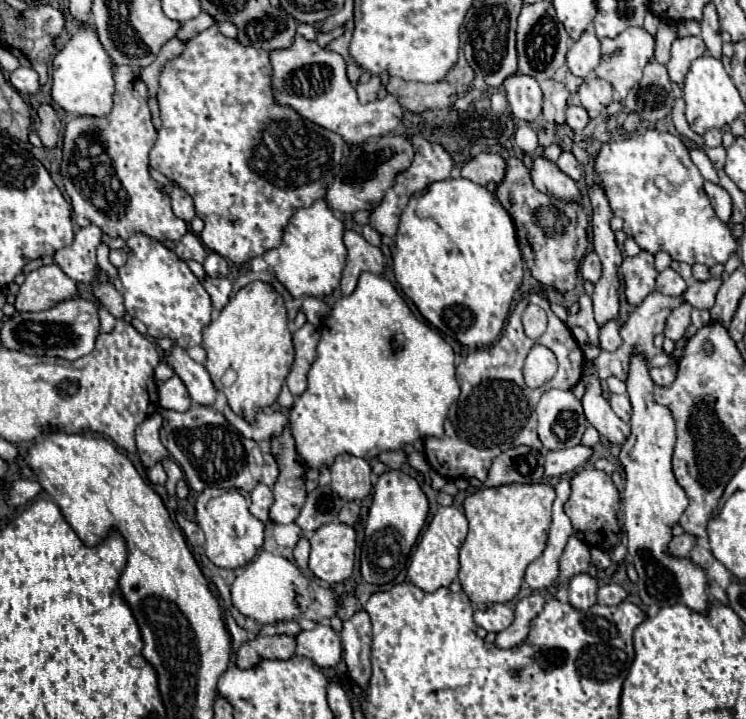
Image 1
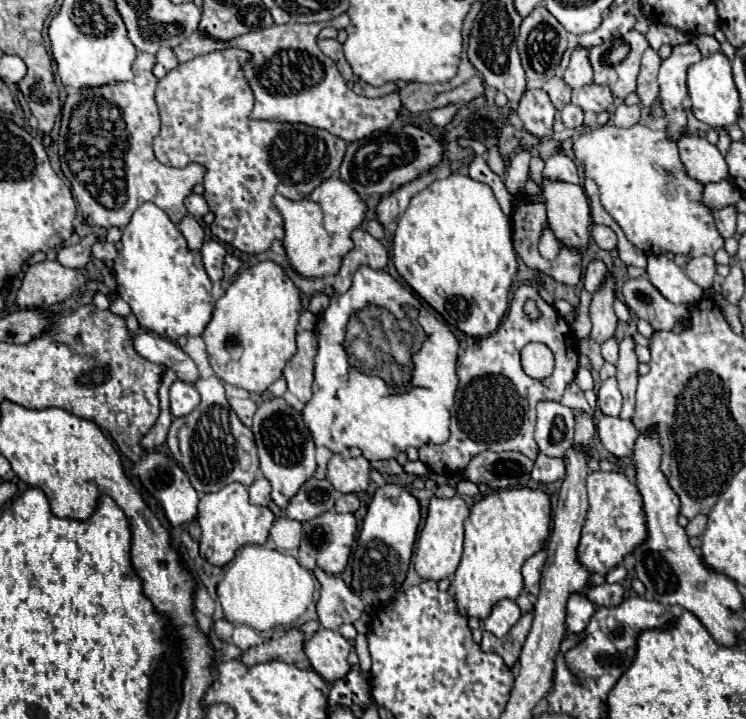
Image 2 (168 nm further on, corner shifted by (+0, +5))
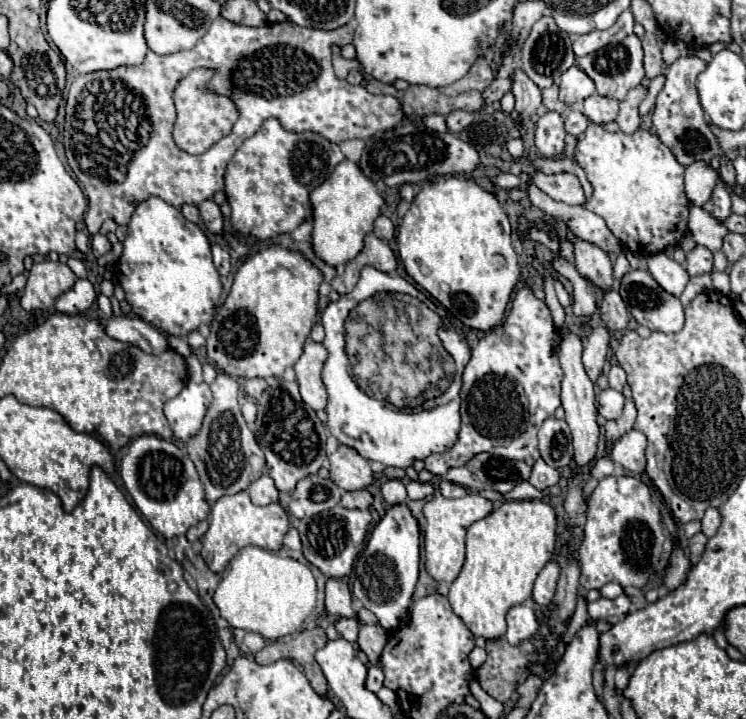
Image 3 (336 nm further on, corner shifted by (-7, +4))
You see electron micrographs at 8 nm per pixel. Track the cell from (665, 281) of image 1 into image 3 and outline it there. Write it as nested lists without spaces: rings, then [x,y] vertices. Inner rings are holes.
[[[658,252],[654,256],[648,256],[648,270],[654,276],[654,280],[670,294],[680,296],[688,284],[688,272],[670,256],[664,252]]]

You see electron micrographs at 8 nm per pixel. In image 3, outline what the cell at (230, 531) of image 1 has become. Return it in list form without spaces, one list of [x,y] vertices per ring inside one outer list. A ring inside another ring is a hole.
[[[238,492],[232,496],[222,496],[212,504],[212,518],[210,528],[204,534],[202,540],[202,558],[214,572],[222,572],[228,562],[236,556],[238,550],[244,546],[260,546],[266,550],[276,552],[282,546],[282,538],[288,532],[288,514],[280,504],[268,504],[268,506],[254,506],[250,502],[248,492]]]

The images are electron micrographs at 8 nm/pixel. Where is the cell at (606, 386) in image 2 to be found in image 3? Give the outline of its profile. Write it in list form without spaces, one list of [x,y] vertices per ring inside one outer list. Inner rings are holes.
[[[608,388],[600,392],[598,398],[598,412],[606,418],[606,420],[616,420],[618,416],[622,416],[622,408],[624,408],[624,396],[622,392]]]

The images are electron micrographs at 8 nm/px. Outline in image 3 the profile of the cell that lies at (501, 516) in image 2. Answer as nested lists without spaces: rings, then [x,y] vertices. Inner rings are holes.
[[[510,500],[496,506],[486,518],[476,520],[466,534],[466,562],[462,572],[452,582],[448,600],[456,616],[464,620],[474,636],[482,638],[500,638],[506,632],[506,612],[508,608],[522,604],[532,596],[534,580],[540,568],[552,558],[556,550],[556,514],[548,502],[542,500]]]

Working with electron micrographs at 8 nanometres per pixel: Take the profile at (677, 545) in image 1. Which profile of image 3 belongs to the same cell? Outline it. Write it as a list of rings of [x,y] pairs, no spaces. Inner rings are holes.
[[[708,508],[704,518],[702,518],[702,532],[712,538],[714,532],[718,530],[718,524],[720,524],[720,512],[716,508]]]

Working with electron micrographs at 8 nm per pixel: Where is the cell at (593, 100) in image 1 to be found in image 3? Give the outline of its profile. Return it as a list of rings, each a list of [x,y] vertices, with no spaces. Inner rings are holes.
[[[592,94],[584,100],[584,114],[596,122],[596,124],[606,124],[616,120],[618,116],[618,100],[608,98],[608,96],[600,96],[600,94]]]

